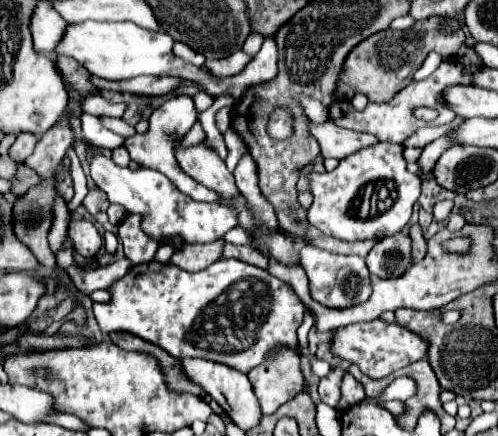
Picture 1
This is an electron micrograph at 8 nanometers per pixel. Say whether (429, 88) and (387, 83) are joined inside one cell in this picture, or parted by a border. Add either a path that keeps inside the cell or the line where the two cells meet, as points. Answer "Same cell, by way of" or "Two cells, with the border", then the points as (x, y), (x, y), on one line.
Two cells, with the border (369, 102), (391, 101), (392, 97), (395, 97), (396, 93), (399, 93), (399, 90), (404, 89), (404, 87), (408, 86), (413, 80)

